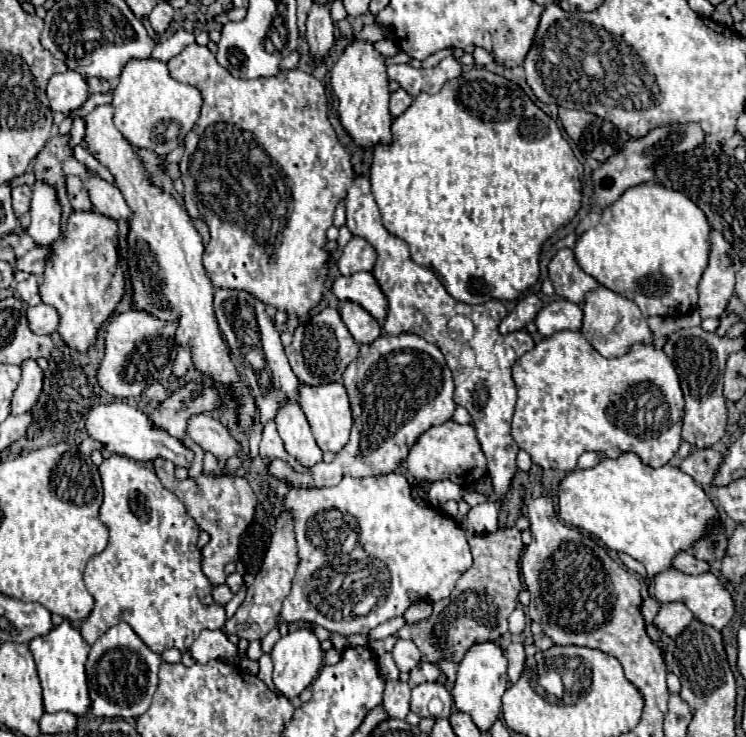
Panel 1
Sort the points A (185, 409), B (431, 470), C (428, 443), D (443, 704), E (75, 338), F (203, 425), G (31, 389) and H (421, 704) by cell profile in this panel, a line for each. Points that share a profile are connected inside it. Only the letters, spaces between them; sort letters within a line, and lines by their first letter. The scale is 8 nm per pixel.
A
B C
D H
E
F
G

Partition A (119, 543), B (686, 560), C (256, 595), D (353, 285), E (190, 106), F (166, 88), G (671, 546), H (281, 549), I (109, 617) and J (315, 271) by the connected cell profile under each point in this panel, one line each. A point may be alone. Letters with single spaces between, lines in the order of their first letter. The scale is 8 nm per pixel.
A I
B
C H
D
E F
G
J

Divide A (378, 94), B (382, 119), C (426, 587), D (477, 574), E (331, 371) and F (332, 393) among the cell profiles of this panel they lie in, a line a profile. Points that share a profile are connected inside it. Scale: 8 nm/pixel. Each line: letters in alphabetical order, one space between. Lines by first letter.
A B
C
D
E
F

